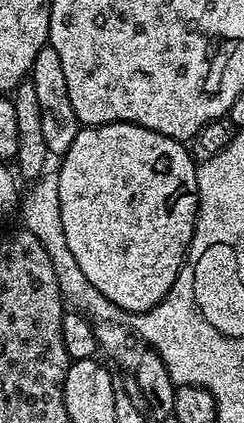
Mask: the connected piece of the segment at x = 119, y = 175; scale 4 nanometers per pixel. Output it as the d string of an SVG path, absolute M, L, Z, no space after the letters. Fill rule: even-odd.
M111 122L105 126L84 126L74 136L74 144L59 159L56 179L66 248L78 260L82 276L106 300L118 304L129 315L141 314L164 299L188 255L198 212L198 162L188 155L184 146L187 145L183 141L162 136L150 128Z

